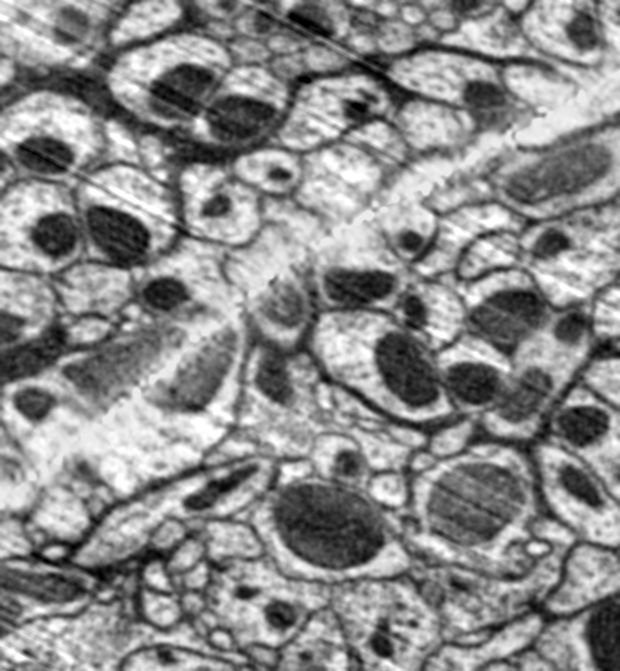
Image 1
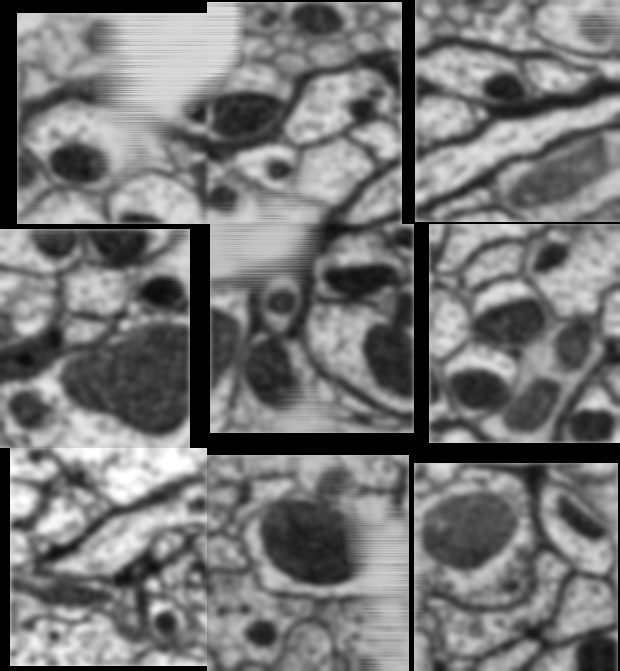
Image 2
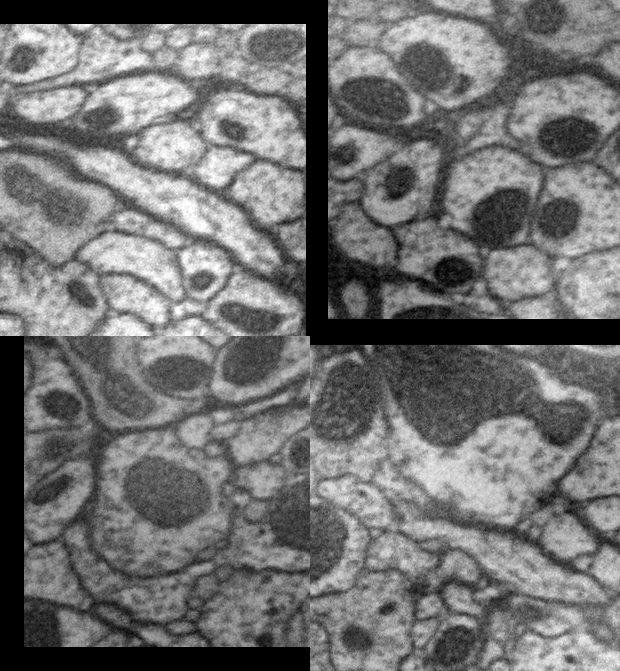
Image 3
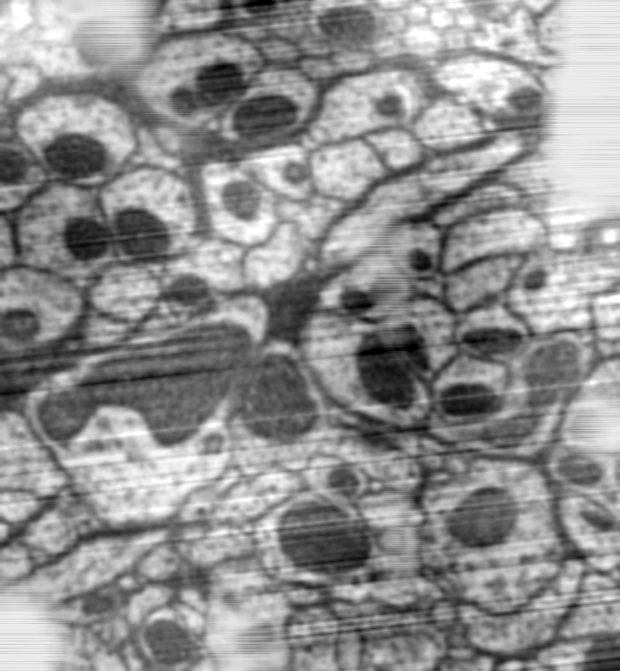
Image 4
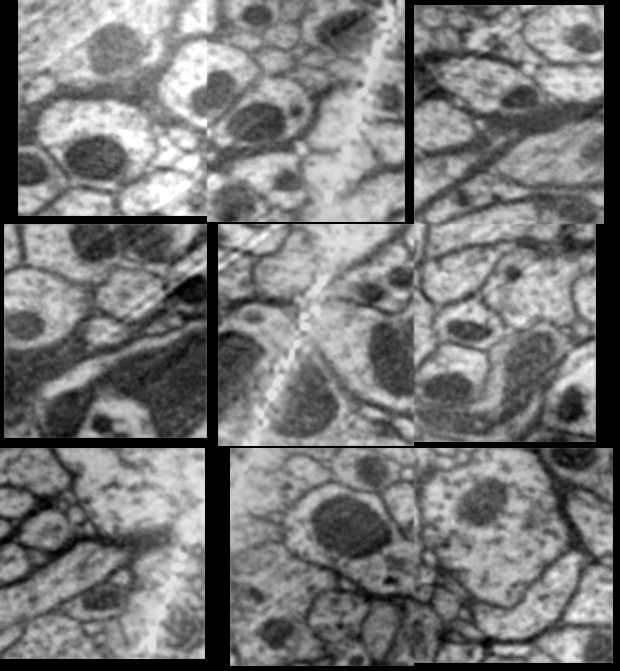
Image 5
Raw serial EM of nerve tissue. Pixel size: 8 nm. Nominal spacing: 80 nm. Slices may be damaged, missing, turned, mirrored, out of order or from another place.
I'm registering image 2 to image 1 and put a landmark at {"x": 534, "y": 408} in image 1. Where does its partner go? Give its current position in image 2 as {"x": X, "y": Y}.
{"x": 539, "y": 410}

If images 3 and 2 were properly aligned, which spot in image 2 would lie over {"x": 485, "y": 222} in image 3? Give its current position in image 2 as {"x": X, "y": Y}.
{"x": 134, "y": 244}

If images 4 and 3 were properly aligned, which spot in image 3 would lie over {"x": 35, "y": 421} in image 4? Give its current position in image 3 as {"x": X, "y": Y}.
{"x": 583, "y": 430}

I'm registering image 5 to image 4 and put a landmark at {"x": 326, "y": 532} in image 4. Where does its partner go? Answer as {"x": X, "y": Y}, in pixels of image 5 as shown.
{"x": 352, "y": 519}

